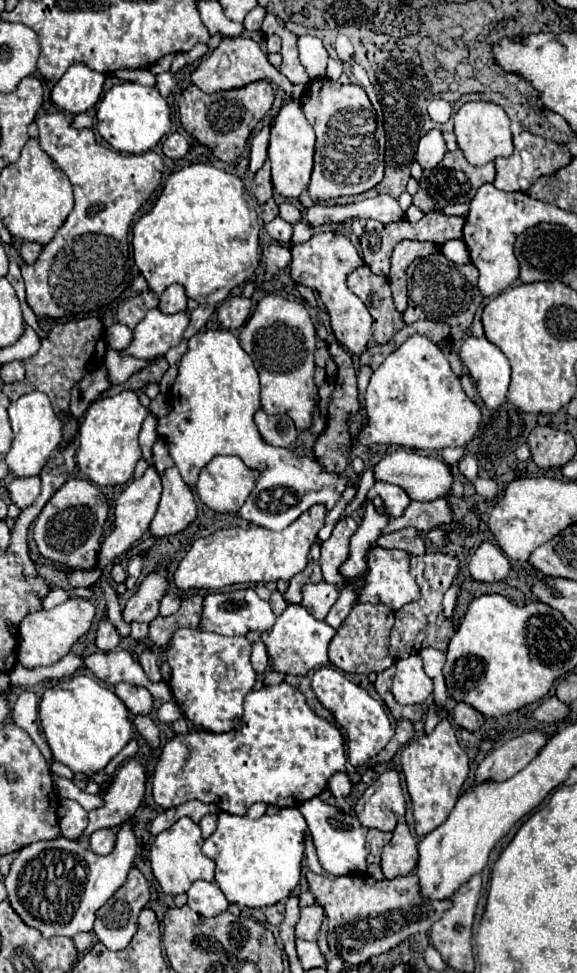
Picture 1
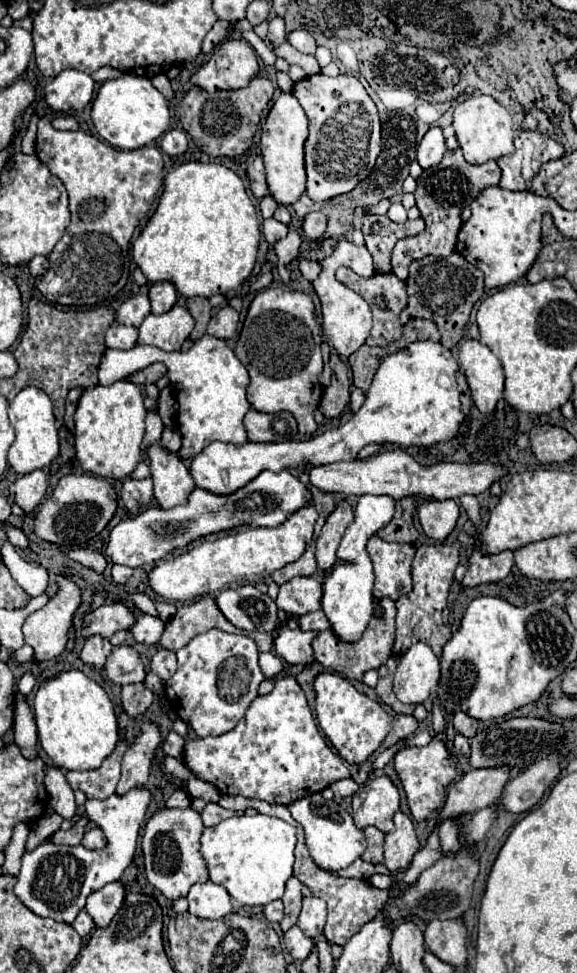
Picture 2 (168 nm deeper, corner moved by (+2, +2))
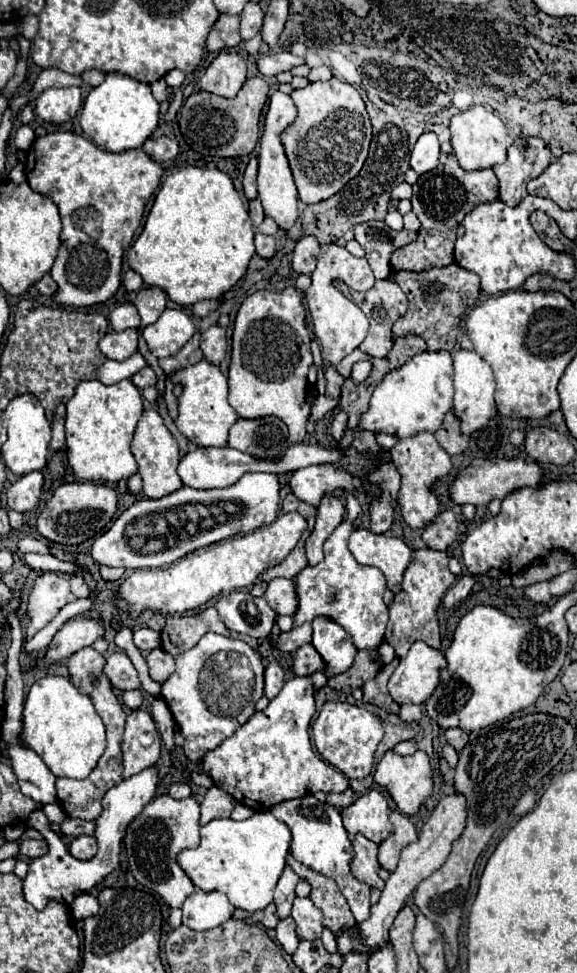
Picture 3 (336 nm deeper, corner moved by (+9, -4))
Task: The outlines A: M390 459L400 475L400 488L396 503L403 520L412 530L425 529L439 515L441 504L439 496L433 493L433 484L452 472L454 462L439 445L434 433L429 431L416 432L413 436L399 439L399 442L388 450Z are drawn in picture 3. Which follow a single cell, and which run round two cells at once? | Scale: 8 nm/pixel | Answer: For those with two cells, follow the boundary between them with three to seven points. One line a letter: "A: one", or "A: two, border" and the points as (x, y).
A: one

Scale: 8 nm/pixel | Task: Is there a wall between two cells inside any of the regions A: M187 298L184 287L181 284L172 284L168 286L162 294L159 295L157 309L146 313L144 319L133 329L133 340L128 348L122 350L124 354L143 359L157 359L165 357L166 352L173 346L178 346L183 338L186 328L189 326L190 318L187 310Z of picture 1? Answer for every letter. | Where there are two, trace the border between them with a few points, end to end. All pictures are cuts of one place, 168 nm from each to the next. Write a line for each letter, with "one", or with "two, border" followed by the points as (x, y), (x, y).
A: two, border (157, 309), (170, 314), (176, 311), (185, 311)

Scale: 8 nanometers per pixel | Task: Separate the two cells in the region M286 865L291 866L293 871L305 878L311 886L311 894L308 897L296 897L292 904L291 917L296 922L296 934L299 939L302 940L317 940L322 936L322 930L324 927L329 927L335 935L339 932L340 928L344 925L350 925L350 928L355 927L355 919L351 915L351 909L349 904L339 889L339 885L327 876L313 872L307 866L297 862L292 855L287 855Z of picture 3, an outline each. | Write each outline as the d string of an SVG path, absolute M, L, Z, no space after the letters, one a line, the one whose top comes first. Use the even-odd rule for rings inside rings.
M290 854L286 857L286 865L291 866L300 878L305 878L309 882L311 894L308 898L319 910L322 910L324 927L331 928L335 935L344 925L350 925L350 928L355 927L355 919L351 915L349 904L335 880L313 872L307 866L297 862Z
M296 897L291 917L296 922L296 934L302 940L317 940L322 936L323 914L308 897Z

